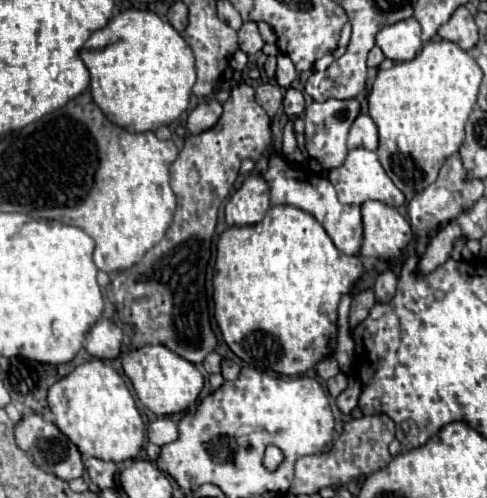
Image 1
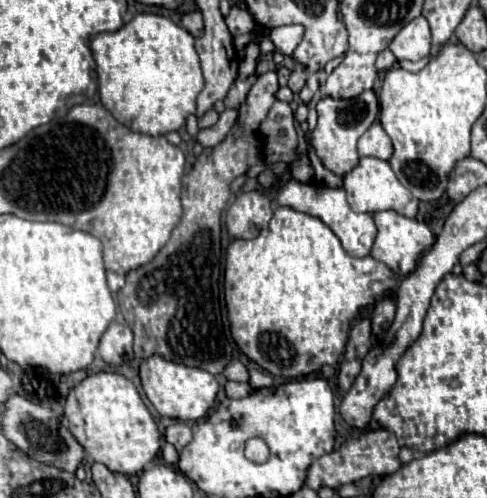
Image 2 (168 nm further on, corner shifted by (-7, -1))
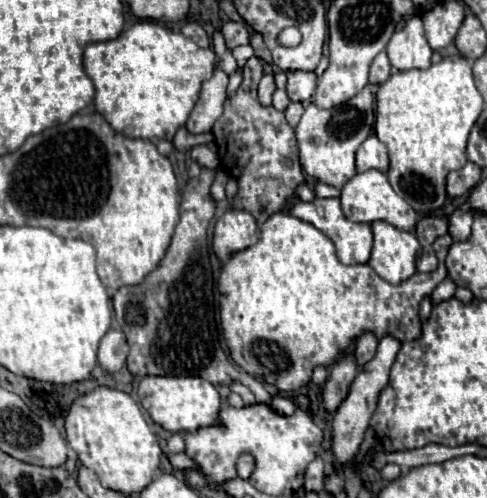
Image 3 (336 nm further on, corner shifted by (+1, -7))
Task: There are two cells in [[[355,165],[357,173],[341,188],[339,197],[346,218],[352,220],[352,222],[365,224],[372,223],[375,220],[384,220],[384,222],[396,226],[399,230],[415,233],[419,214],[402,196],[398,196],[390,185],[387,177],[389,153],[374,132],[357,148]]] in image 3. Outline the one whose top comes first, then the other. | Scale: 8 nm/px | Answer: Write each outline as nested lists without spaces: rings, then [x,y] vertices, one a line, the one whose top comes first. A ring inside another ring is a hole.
[[[374,132],[357,148],[355,165],[357,173],[371,169],[387,173],[389,168],[389,153],[385,145],[375,136]]]
[[[371,169],[356,173],[341,188],[339,200],[346,218],[352,220],[352,222],[368,224],[375,220],[384,220],[384,222],[396,226],[399,230],[415,233],[419,214],[402,196],[398,196],[394,192],[392,185],[388,181],[387,173],[381,172],[381,170]]]

